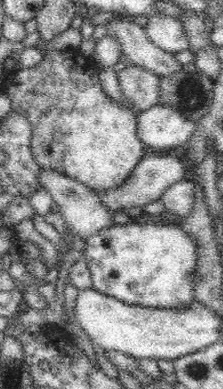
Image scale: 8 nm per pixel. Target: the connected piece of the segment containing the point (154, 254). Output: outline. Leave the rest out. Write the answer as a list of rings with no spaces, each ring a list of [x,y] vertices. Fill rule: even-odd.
[[[151,221],[113,224],[92,234],[81,253],[91,274],[92,289],[131,306],[149,308],[189,308],[195,298],[195,272],[198,264],[195,239],[187,234],[181,223],[154,224]]]

